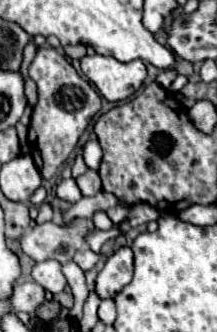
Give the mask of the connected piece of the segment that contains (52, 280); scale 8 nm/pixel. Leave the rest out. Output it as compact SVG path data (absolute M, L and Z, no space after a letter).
M56 260L38 262L32 268L32 278L52 294L62 292L62 288L66 286L66 278L62 274L62 264L56 262Z

